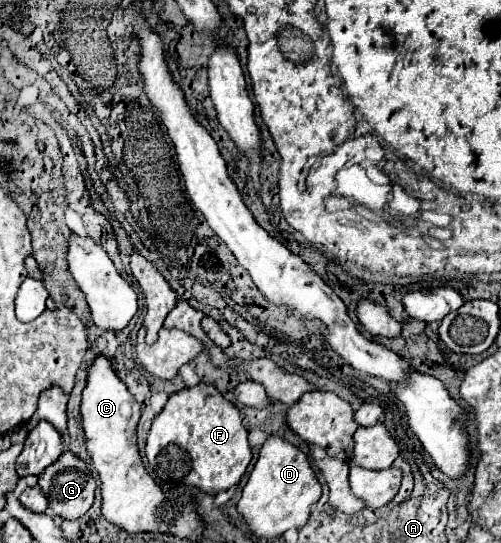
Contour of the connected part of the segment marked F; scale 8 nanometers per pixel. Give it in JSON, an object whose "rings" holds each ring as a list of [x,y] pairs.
{"rings":[[[198,383],[196,387],[170,395],[150,427],[146,457],[160,479],[182,481],[204,493],[216,495],[222,489],[238,485],[250,465],[252,451],[238,407],[226,401],[214,385]]]}

